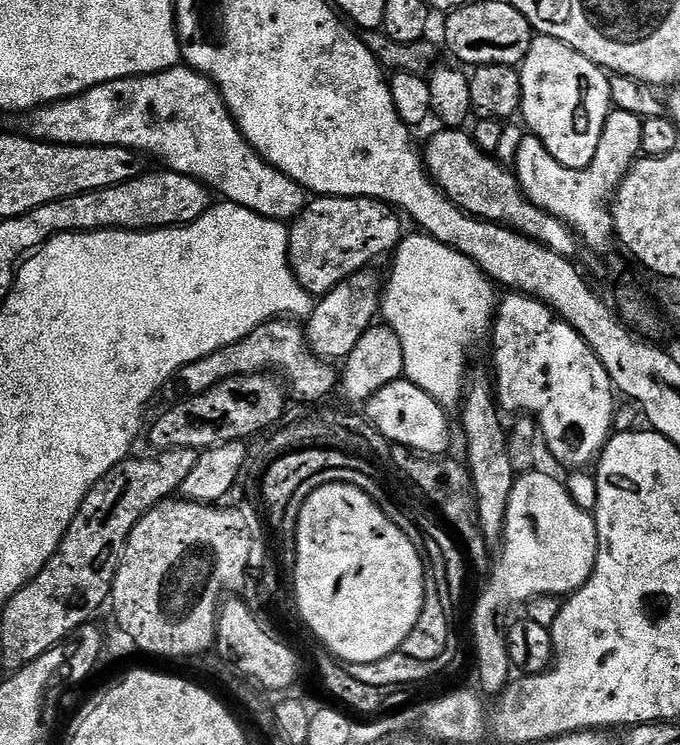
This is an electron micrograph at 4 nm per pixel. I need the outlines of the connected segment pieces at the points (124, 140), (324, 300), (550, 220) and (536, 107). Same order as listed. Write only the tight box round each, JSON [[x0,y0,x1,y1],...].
[[23,66,306,222],[306,270,382,362],[426,130,578,257],[518,35,612,169]]

